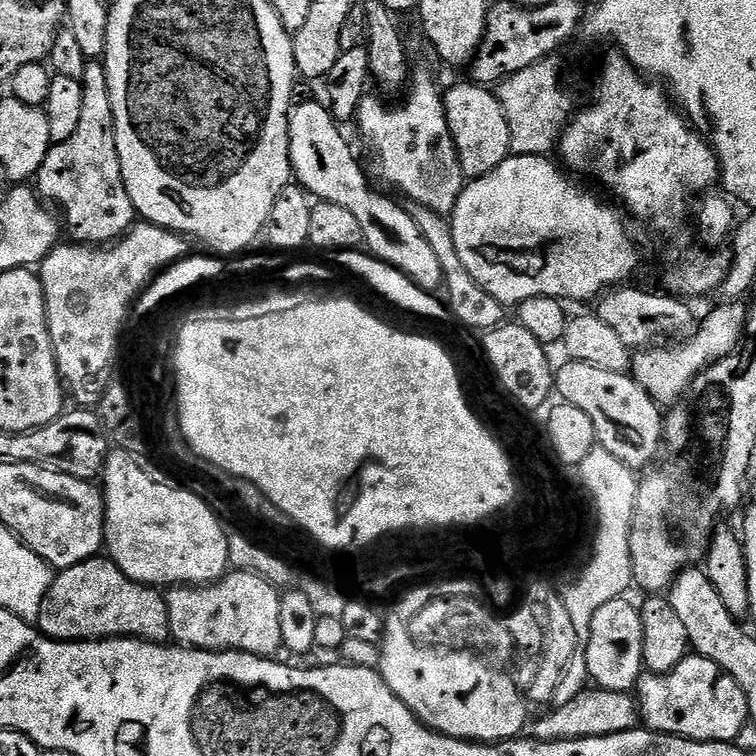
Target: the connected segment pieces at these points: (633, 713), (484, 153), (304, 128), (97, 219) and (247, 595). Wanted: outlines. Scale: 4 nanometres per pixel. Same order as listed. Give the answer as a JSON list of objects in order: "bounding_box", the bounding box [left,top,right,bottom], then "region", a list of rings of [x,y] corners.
[{"bounding_box":[530,686,641,740],"region":[[[595,686],[580,692],[570,702],[556,704],[545,716],[531,721],[530,736],[534,740],[577,740],[591,736],[605,736],[629,732],[641,723],[640,706],[632,692],[611,692]]]},{"bounding_box":[442,82,513,180],"region":[[[475,82],[456,84],[443,93],[442,99],[446,110],[446,122],[454,138],[454,146],[460,155],[462,170],[468,180],[477,180],[490,170],[502,166],[502,162],[513,155],[510,142],[510,126],[502,110],[502,102],[491,87]]]},{"bounding_box":[288,100,442,293],"region":[[[308,100],[305,104],[297,103],[288,113],[288,149],[295,183],[317,201],[350,210],[350,214],[358,218],[358,226],[362,226],[362,244],[371,255],[391,268],[398,269],[402,275],[409,276],[425,292],[435,293],[435,288],[441,287],[442,277],[434,246],[422,238],[418,222],[410,218],[407,207],[403,203],[400,205],[399,199],[391,200],[372,189],[347,138],[340,133],[341,125],[331,111],[321,104],[316,100]]]},{"bounding_box":[34,60,138,246],"region":[[[89,60],[82,83],[82,118],[78,130],[74,130],[66,142],[58,142],[49,148],[46,162],[42,162],[34,177],[34,184],[39,195],[62,213],[67,235],[69,232],[75,243],[108,246],[137,223],[138,213],[130,202],[122,178],[114,106],[110,106],[110,86],[100,60]]]},{"bounding_box":[167,571,282,658],"region":[[[229,571],[210,584],[199,586],[172,586],[167,589],[171,639],[180,646],[207,648],[213,652],[249,652],[265,658],[275,657],[282,647],[280,597],[276,585],[253,572]]]}]

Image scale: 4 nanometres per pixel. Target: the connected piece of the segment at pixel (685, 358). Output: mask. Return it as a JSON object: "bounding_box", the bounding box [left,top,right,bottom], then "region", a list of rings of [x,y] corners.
{"bounding_box":[631,301,749,406],"region":[[[725,301],[714,309],[704,321],[691,333],[689,344],[671,352],[668,346],[653,346],[640,350],[632,357],[631,376],[634,377],[661,406],[671,406],[684,399],[692,383],[705,372],[711,364],[716,364],[723,357],[735,352],[743,339],[745,324],[748,321],[749,305],[745,301]]]}

